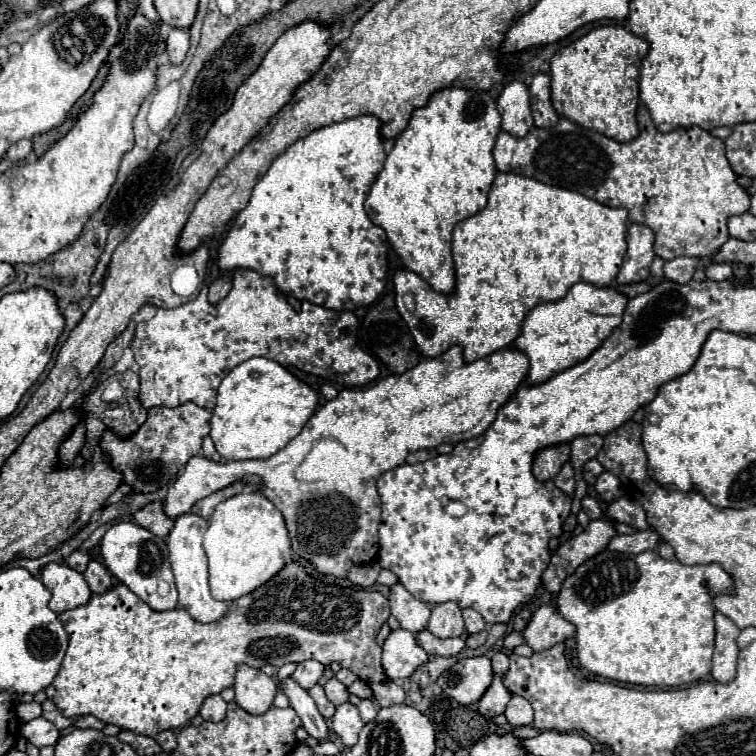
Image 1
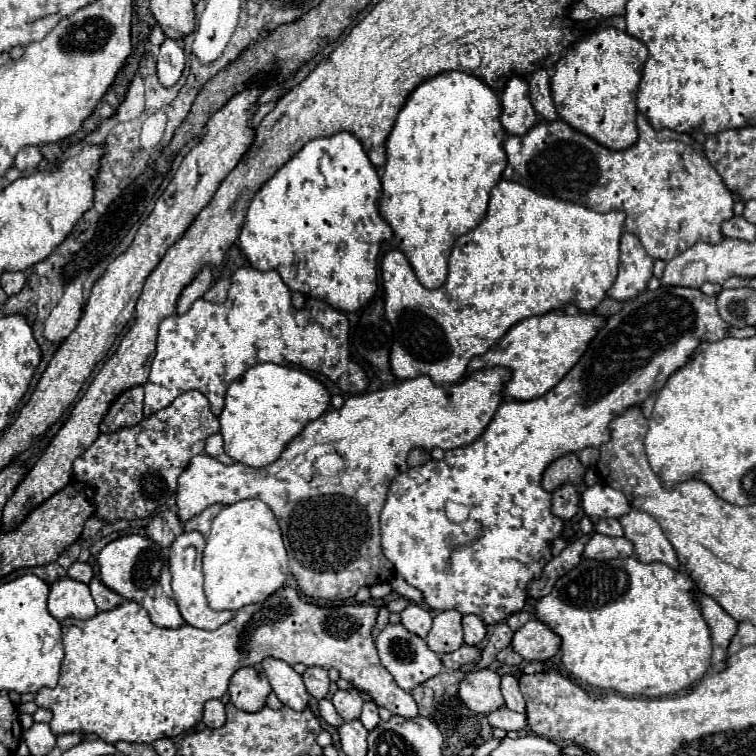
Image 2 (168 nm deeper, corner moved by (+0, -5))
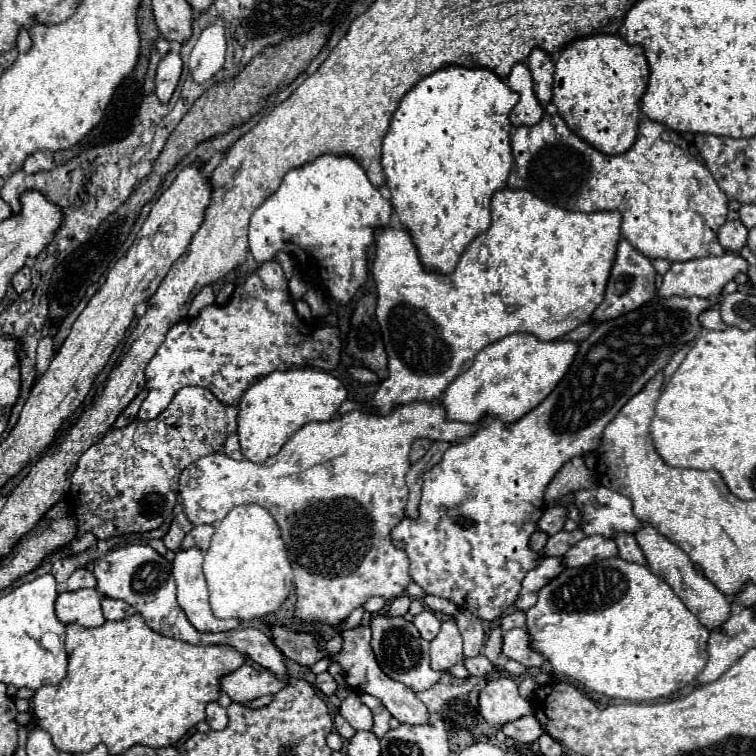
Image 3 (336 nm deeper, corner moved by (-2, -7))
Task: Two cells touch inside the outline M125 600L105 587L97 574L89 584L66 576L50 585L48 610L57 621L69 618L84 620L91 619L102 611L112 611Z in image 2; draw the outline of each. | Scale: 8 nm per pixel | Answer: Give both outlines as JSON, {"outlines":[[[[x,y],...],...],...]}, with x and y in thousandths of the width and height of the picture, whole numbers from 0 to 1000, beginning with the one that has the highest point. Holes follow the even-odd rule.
{"outlines":[[[[126,759],[124,766],[119,769],[118,778],[131,810],[148,808],[149,804],[157,803],[157,800],[167,794],[156,784],[152,784],[152,782],[147,782],[147,779],[139,776],[139,774],[134,771],[134,767],[131,767],[128,759]]],[[[90,762],[66,774],[63,807],[75,821],[91,817],[120,819],[132,811],[120,787],[118,772],[98,769]]]]}

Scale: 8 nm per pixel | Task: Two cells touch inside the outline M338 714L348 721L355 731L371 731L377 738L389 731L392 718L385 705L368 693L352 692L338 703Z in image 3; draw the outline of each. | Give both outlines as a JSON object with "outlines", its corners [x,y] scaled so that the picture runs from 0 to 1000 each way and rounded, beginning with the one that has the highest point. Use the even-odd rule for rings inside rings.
{"outlines":[[[[466,915],[447,930],[447,944],[460,954],[470,967],[489,967],[492,963],[492,943],[480,931],[475,917]]],[[[487,917],[476,918],[476,922],[480,931],[485,933],[487,938],[489,938],[492,943],[492,963],[489,967],[496,971],[499,976],[508,975],[508,970],[515,967],[515,954],[519,947],[509,937],[509,933],[507,933],[499,922],[487,919]]]]}

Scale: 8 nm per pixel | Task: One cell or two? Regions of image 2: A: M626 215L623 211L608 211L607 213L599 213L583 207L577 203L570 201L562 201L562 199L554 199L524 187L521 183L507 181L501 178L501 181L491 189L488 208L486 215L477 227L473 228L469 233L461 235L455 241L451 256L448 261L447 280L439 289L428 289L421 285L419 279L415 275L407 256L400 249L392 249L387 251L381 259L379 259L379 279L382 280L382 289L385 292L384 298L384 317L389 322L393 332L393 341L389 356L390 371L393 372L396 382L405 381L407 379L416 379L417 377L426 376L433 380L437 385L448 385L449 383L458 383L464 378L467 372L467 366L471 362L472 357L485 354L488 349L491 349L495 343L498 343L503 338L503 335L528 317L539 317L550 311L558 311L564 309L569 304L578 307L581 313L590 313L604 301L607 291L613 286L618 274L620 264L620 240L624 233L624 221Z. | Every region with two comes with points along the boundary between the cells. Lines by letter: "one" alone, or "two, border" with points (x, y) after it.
A: one

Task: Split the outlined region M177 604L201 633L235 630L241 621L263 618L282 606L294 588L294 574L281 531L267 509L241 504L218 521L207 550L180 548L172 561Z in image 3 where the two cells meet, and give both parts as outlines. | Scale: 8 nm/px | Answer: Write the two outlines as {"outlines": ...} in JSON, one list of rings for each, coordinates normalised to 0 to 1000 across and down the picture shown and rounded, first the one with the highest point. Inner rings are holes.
{"outlines":[[[[319,667],[288,689],[284,706],[270,729],[267,754],[275,774],[275,788],[282,813],[290,819],[312,817],[331,821],[361,812],[373,802],[389,778],[389,759],[372,702],[353,673],[345,668]]],[[[262,722],[250,726],[238,725],[231,730],[228,742],[228,757],[233,771],[234,799],[239,803],[247,820],[266,837],[288,837],[311,833],[319,827],[319,820],[312,817],[290,819],[282,813],[275,788],[275,774],[267,754],[270,730]]]]}

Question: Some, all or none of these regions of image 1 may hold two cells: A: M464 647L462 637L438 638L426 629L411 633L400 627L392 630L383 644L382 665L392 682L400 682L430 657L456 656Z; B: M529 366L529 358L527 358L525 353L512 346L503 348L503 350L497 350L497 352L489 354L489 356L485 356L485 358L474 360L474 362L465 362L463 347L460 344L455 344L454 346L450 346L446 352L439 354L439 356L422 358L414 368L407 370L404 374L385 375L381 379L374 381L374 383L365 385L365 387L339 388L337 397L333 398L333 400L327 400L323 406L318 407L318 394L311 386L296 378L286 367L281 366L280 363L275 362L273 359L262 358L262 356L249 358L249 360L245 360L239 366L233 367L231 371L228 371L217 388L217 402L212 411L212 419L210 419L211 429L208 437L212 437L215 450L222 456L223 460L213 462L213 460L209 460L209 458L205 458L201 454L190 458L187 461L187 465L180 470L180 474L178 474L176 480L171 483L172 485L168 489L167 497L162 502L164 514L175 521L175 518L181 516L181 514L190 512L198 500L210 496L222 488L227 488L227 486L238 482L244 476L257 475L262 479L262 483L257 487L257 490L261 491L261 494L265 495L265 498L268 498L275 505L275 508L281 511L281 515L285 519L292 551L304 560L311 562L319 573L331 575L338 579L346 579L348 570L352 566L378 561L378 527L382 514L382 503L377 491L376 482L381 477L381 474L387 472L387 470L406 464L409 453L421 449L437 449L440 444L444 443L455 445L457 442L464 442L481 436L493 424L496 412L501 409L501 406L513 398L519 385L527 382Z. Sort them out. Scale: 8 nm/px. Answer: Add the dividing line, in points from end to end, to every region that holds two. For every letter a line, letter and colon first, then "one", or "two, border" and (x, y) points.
A: two, border (414, 633), (416, 643), (429, 657)
B: two, border (317, 406), (298, 433), (269, 457), (262, 459), (223, 460)

